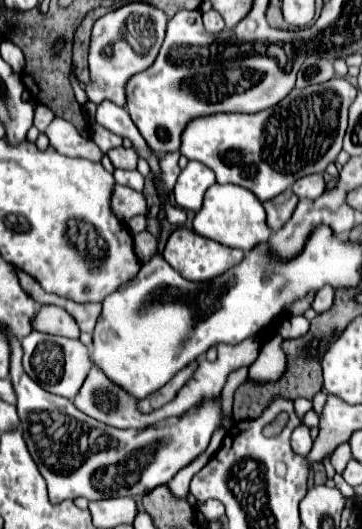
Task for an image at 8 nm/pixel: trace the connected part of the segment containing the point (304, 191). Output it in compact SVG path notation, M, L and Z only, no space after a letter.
M309 174L293 184L293 192L299 198L319 198L325 192L323 174Z

